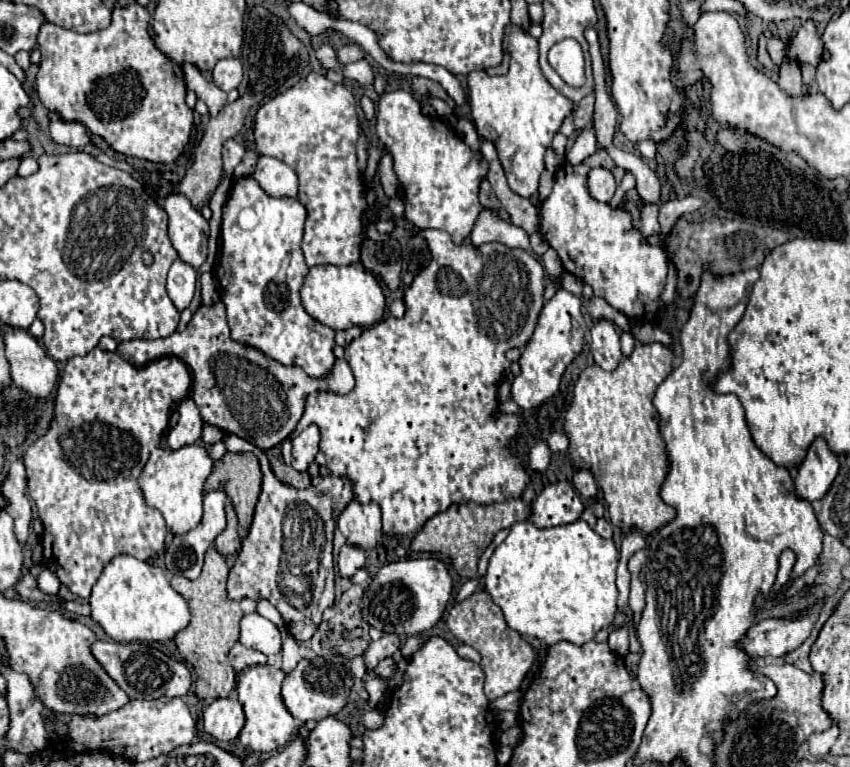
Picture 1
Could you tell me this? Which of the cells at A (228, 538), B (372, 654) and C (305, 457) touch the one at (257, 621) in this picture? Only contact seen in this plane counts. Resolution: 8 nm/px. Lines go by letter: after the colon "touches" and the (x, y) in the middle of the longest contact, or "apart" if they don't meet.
A: apart
B: apart
C: apart

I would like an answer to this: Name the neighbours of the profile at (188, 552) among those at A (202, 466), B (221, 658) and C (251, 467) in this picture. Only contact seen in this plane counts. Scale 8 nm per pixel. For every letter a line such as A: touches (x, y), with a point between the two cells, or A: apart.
A: touches (198, 523)
B: touches (200, 571)
C: touches (219, 489)

